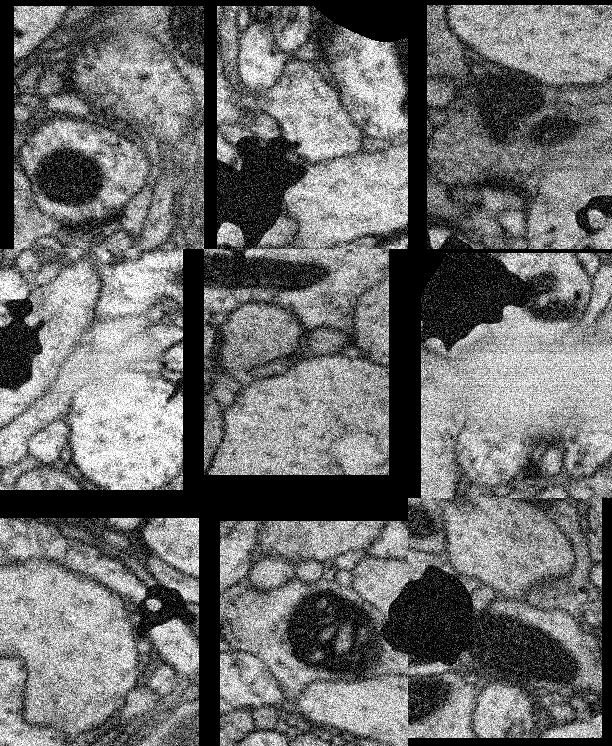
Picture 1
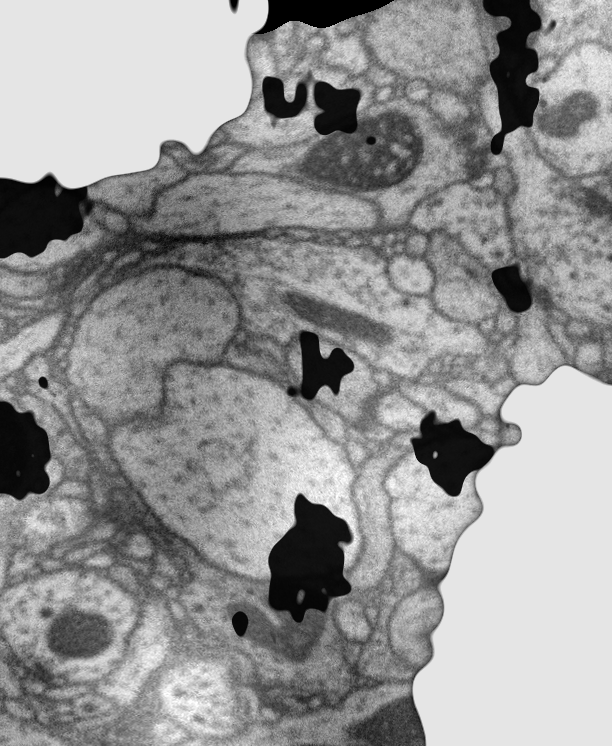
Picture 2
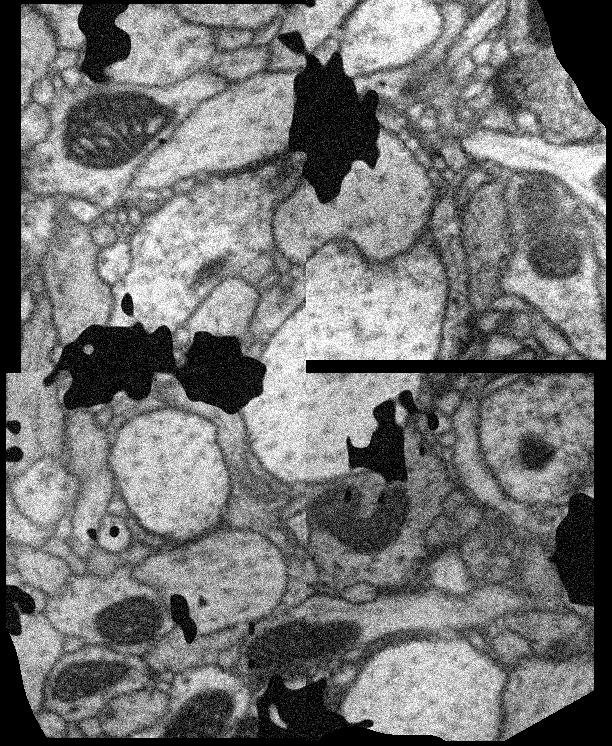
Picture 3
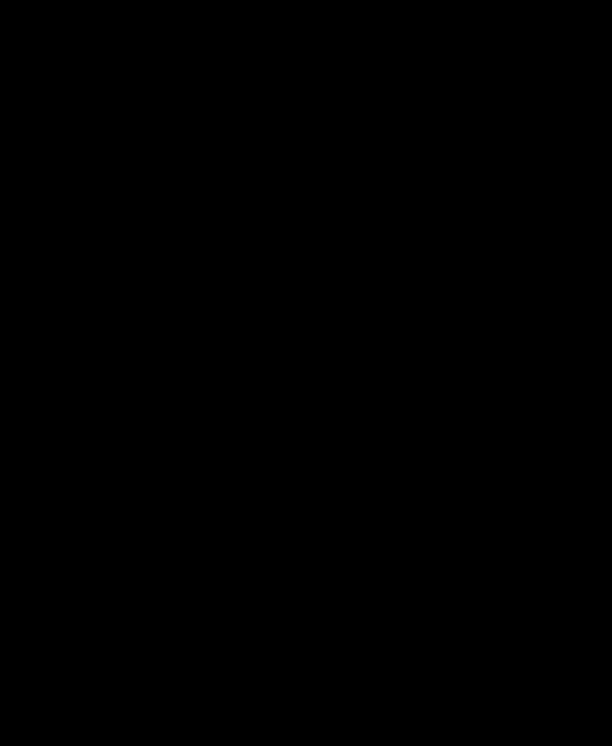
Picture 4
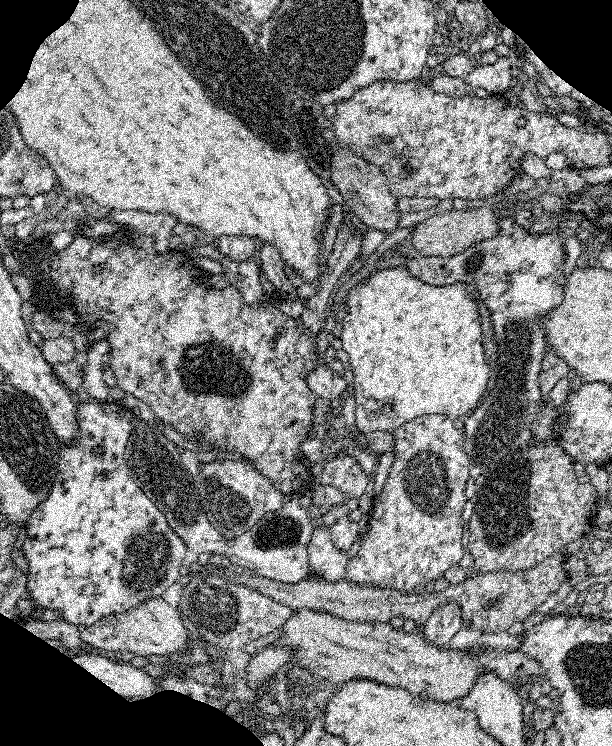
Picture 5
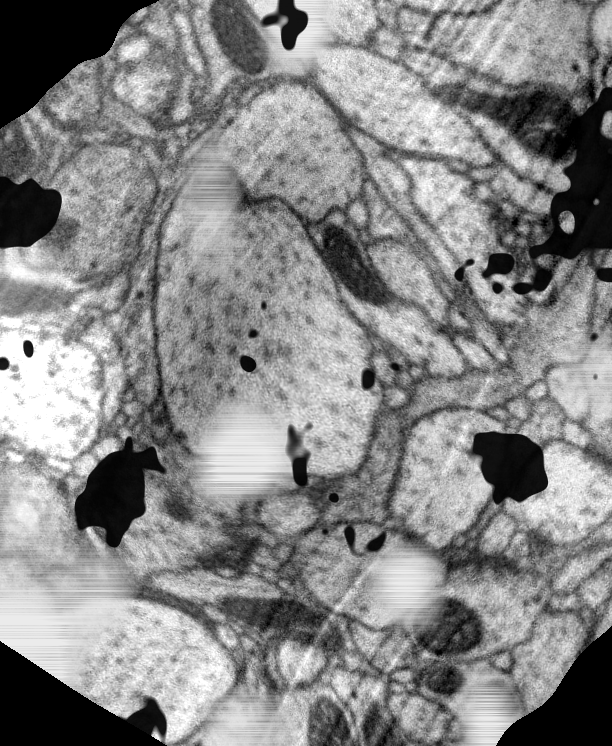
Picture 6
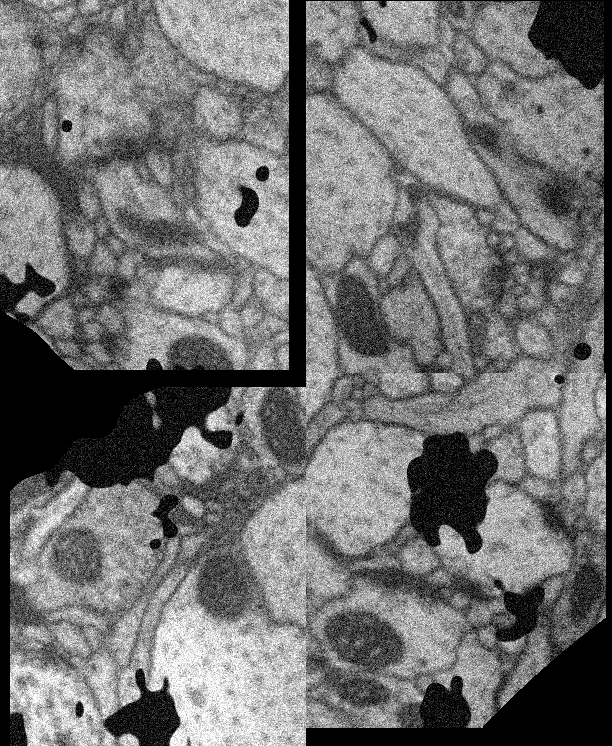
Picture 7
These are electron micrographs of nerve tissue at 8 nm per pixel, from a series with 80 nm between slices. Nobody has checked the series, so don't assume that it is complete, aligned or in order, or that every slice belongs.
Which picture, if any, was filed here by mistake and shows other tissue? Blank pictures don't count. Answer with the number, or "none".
5

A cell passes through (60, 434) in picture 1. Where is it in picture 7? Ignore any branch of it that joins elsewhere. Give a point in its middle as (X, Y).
(416, 557)

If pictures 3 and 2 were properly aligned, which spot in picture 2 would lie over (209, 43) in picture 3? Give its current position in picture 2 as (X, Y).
(219, 137)

